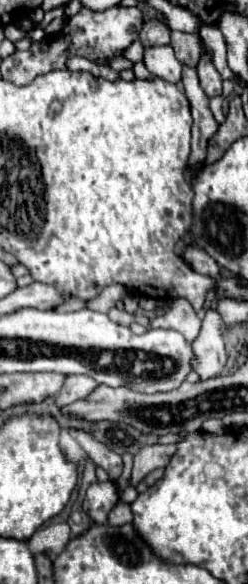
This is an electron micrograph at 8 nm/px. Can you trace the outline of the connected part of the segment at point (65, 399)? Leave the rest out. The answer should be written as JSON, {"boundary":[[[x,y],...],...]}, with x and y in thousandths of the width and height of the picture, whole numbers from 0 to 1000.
{"boundary":[[[278,642],[254,666],[230,673],[230,690],[246,697],[262,693],[286,693],[319,683],[343,683],[351,676],[367,676],[383,666],[391,666],[391,652],[375,646],[351,646],[351,642]]]}

